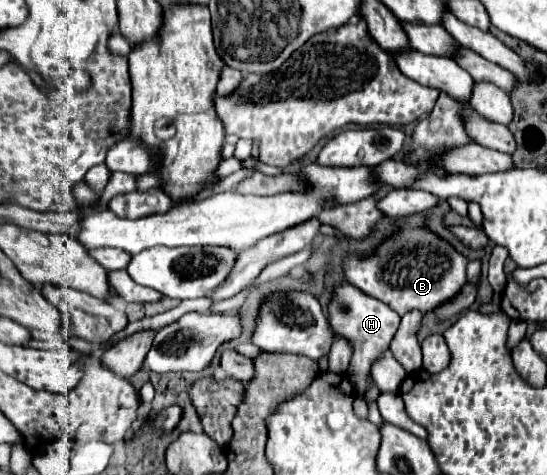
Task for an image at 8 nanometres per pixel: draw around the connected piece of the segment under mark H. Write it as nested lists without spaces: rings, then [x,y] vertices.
[[[339,281],[335,285],[333,299],[327,307],[327,317],[331,323],[331,331],[335,331],[337,337],[343,337],[351,343],[353,355],[351,355],[351,363],[347,369],[349,380],[357,391],[367,391],[367,377],[371,371],[369,367],[383,351],[389,349],[389,343],[397,331],[395,313],[391,313],[391,309],[385,303],[367,297],[363,291],[359,291],[349,281]]]

